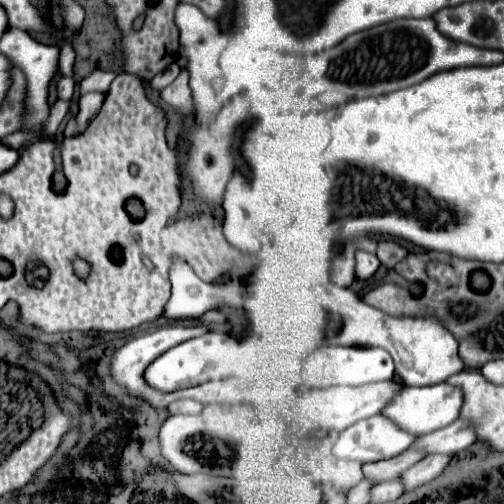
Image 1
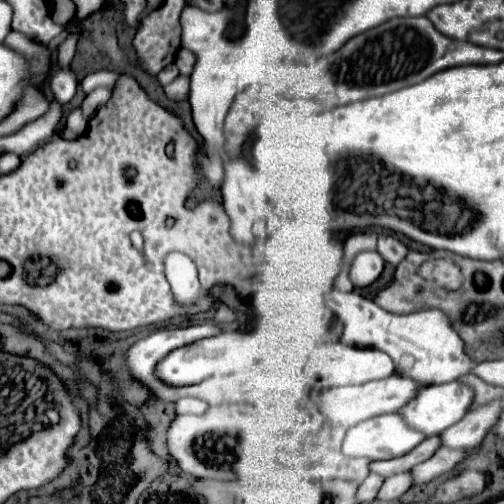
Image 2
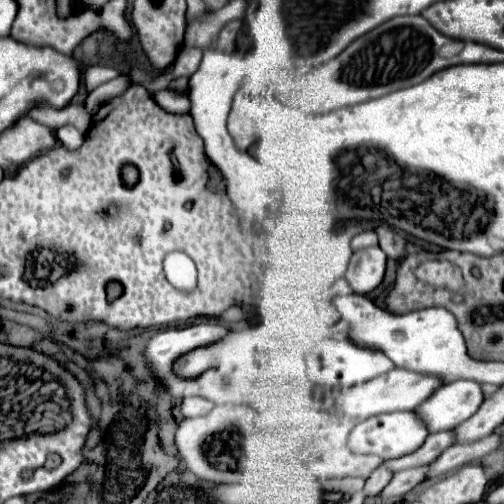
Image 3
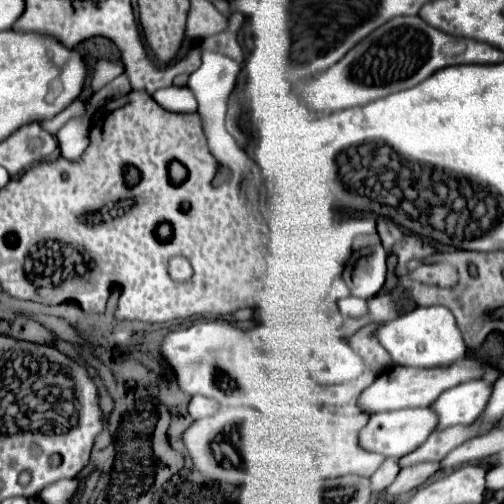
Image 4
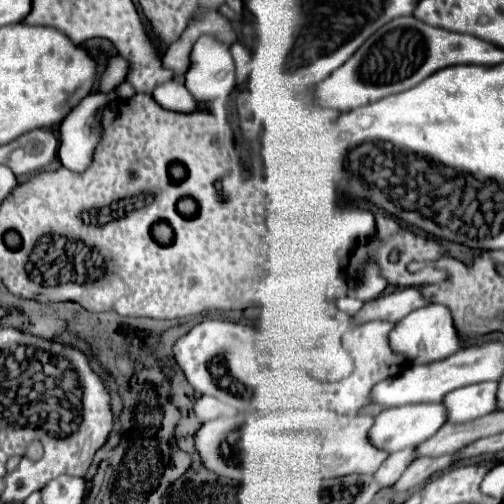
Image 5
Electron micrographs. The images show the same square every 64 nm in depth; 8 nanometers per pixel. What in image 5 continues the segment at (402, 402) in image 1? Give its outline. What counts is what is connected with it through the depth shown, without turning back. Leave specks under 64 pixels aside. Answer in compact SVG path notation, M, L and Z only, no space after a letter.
M480 382L450 392L444 398L448 408L448 422L462 424L496 410L496 390L498 382Z

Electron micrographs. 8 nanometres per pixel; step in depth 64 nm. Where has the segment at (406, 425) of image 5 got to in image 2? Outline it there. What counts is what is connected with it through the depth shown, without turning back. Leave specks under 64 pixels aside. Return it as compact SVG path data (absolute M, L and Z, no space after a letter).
M384 414L384 416L374 416L370 420L364 420L356 426L352 426L346 432L344 444L342 444L342 452L346 456L364 456L364 458L372 458L372 460L388 460L388 458L396 458L396 456L404 456L406 452L410 452L412 448L416 448L426 436L418 430L414 430L412 426L406 424L406 420L398 414Z

